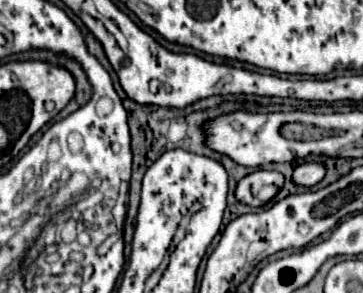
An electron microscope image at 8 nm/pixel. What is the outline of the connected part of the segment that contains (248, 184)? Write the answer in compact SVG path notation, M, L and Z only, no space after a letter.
M254 171L238 181L236 199L250 207L262 207L284 185L284 177L276 171Z

